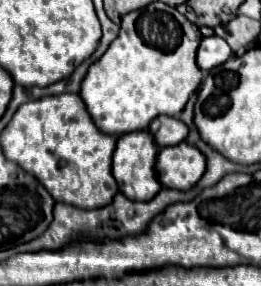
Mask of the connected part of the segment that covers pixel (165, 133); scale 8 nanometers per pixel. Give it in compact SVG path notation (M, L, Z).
M156 117L150 125L148 125L148 133L152 135L154 143L158 147L166 147L166 145L176 145L180 141L184 141L184 133L188 129L184 129L184 123L174 119L174 117Z

